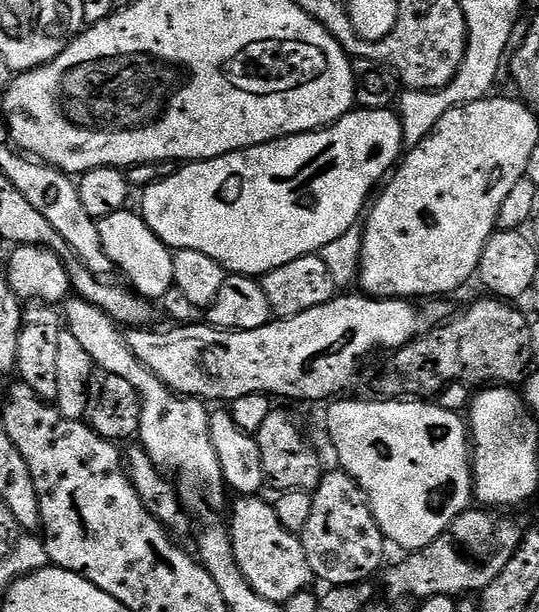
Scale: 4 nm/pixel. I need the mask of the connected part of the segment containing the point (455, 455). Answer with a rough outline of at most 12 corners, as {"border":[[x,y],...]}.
{"border":[[334,400],[326,430],[387,543],[423,550],[474,498],[461,413]]}

